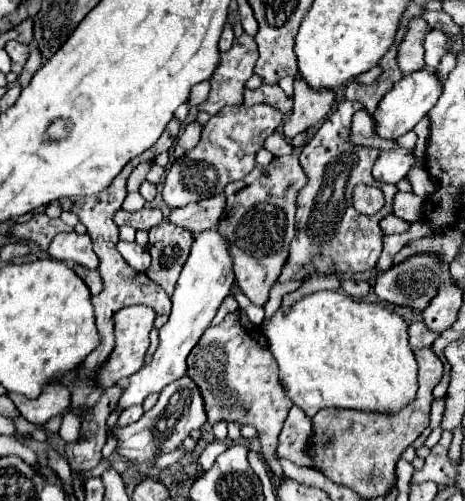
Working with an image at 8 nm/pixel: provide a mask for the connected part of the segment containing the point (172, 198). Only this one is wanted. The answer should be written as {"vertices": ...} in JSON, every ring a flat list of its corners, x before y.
{"vertices":[[260,102,252,108,228,106,214,114,202,128,202,138,196,148,178,158,164,180,162,198,170,208,180,208,190,202,198,202,210,196,220,194,226,184,242,180,256,166,256,152,264,146,266,136,278,130,284,114,266,102]]}

